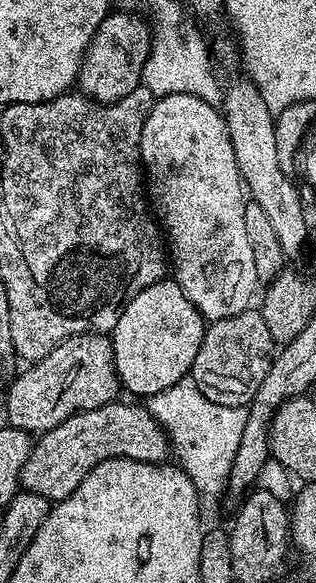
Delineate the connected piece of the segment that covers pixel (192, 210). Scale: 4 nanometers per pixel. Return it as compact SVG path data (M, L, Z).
M192 94L157 97L140 134L140 154L149 195L150 192L154 195L152 208L168 245L172 279L207 322L232 318L232 314L247 311L254 291L255 296L259 291L260 278L256 274L252 246L248 243L244 227L244 210L248 200L244 195L242 175L236 166L236 150L232 150L232 138L221 111L215 105L204 102L204 98L196 98Z

